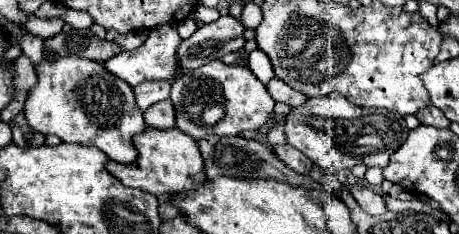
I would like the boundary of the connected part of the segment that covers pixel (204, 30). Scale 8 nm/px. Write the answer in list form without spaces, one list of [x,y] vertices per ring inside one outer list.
[[[221,16],[219,20],[199,26],[195,34],[187,40],[181,40],[177,48],[179,72],[193,72],[211,60],[219,60],[229,52],[243,48],[245,26],[233,16]]]

